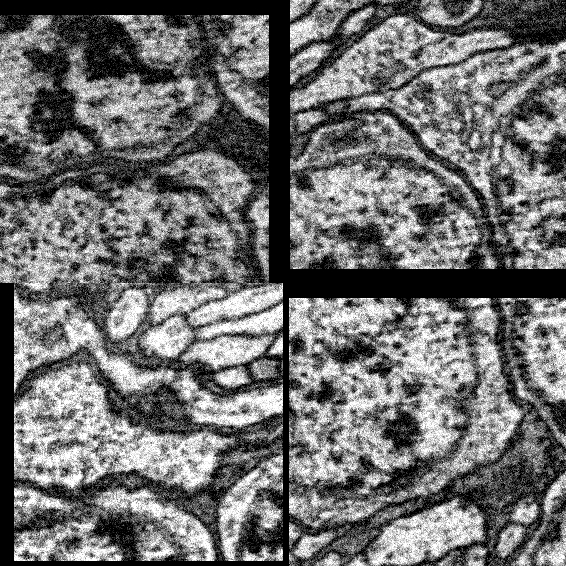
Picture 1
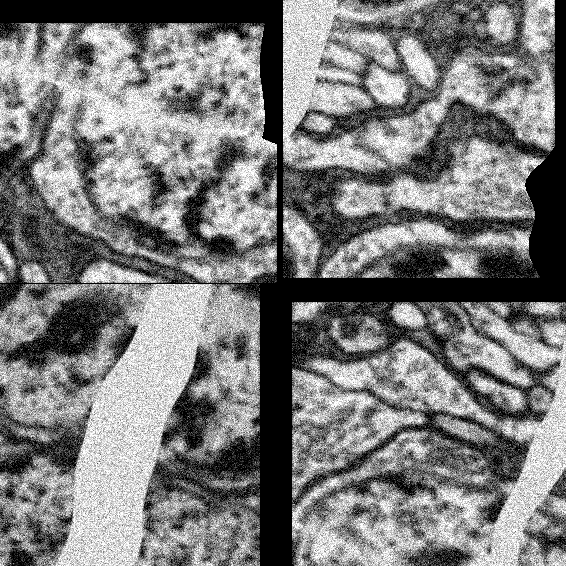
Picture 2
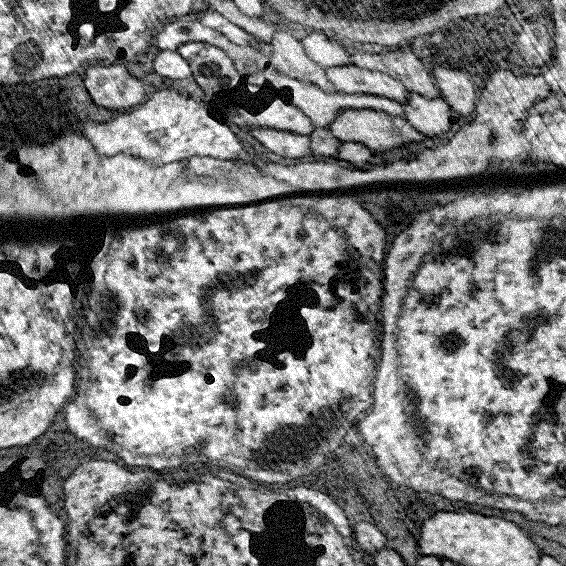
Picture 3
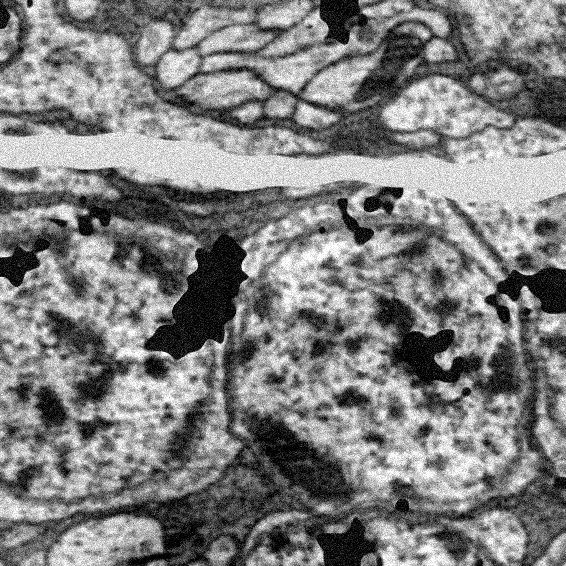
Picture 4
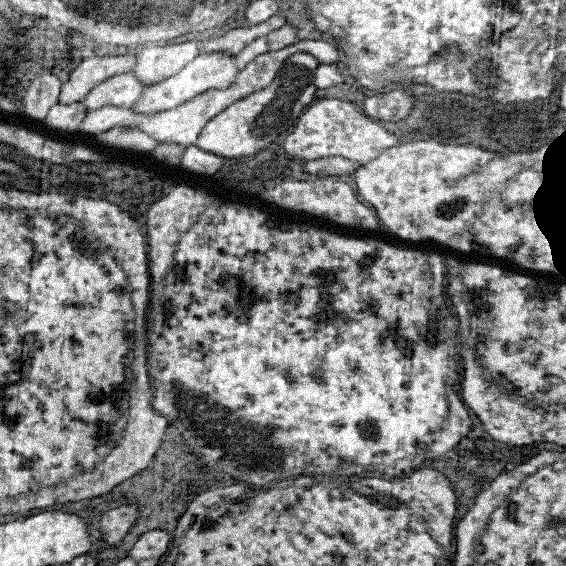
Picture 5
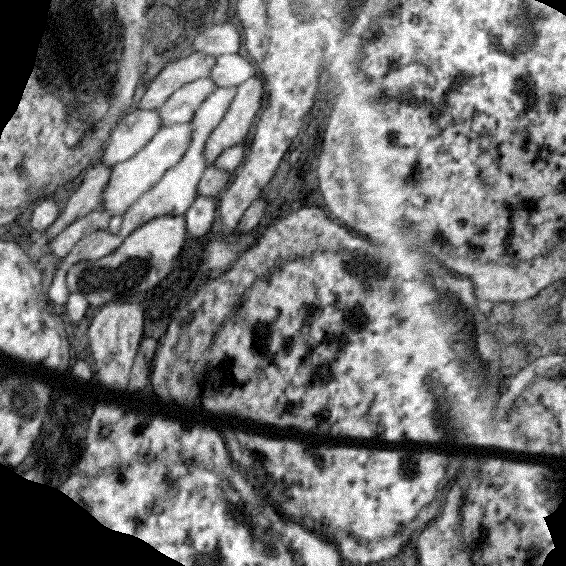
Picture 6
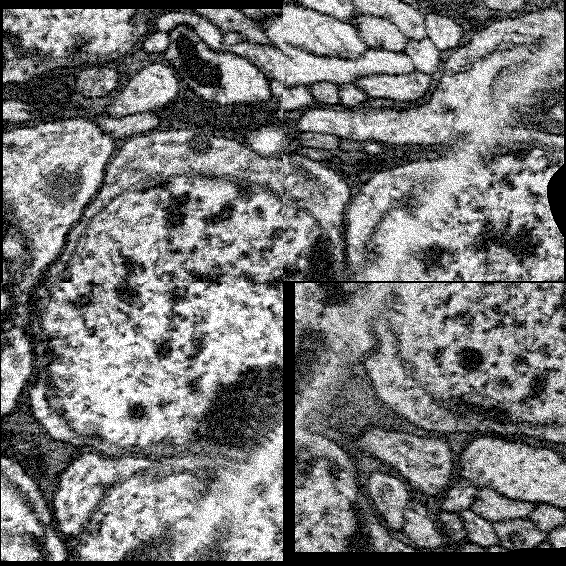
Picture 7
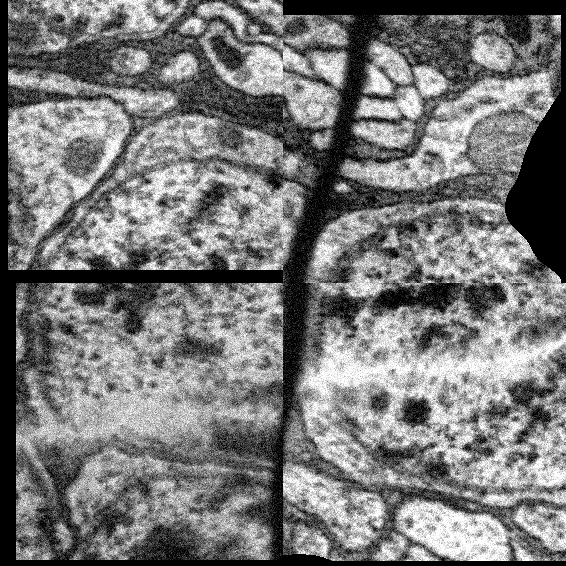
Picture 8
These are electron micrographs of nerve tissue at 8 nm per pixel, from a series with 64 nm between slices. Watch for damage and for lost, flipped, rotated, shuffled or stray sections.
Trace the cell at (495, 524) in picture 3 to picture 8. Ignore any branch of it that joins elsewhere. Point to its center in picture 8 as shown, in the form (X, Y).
(479, 540)

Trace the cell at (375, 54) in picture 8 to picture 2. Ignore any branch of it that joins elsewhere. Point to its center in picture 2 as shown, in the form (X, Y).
(376, 45)

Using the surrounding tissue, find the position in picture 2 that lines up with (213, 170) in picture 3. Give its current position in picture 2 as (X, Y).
(441, 422)

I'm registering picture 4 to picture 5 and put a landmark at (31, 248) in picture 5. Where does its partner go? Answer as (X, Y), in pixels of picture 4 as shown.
(116, 270)

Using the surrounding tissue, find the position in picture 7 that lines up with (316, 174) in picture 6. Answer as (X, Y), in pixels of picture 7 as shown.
(373, 176)

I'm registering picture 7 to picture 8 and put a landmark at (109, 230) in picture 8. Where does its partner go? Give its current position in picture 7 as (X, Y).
(96, 255)

